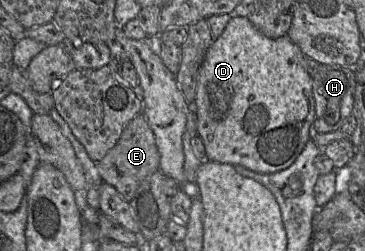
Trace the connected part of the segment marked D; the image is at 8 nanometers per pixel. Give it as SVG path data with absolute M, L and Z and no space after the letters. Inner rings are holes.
M231 16L223 33L213 40L206 52L199 70L196 98L194 100L197 116L198 135L203 139L207 160L231 165L242 165L261 174L279 172L291 166L302 152L306 143L312 139L312 124L315 118L315 100L313 96L312 78L303 67L301 49L287 36L271 39L263 35L247 17Z

